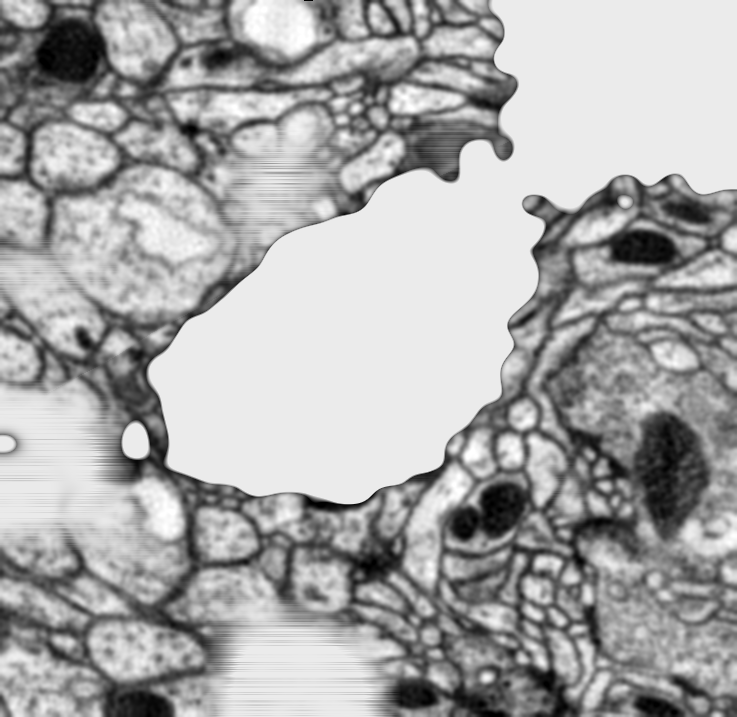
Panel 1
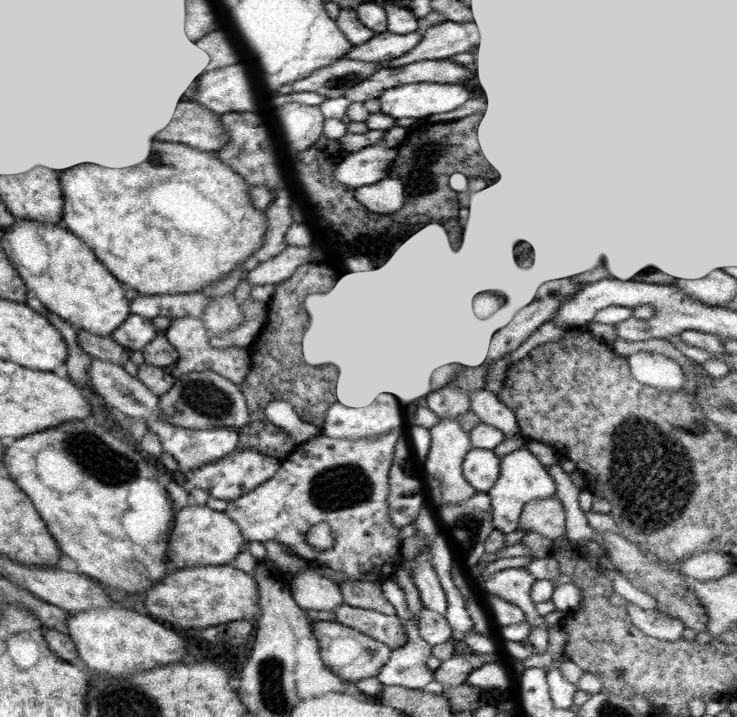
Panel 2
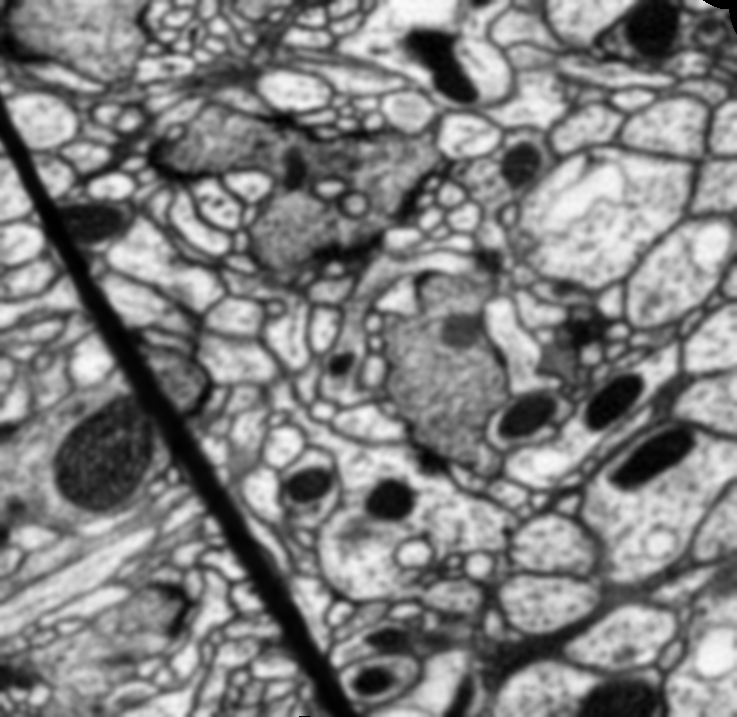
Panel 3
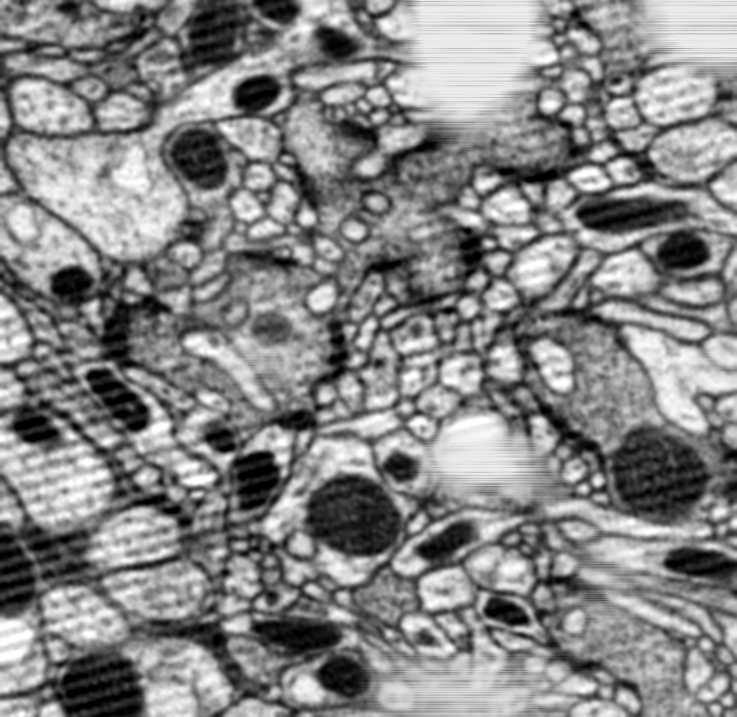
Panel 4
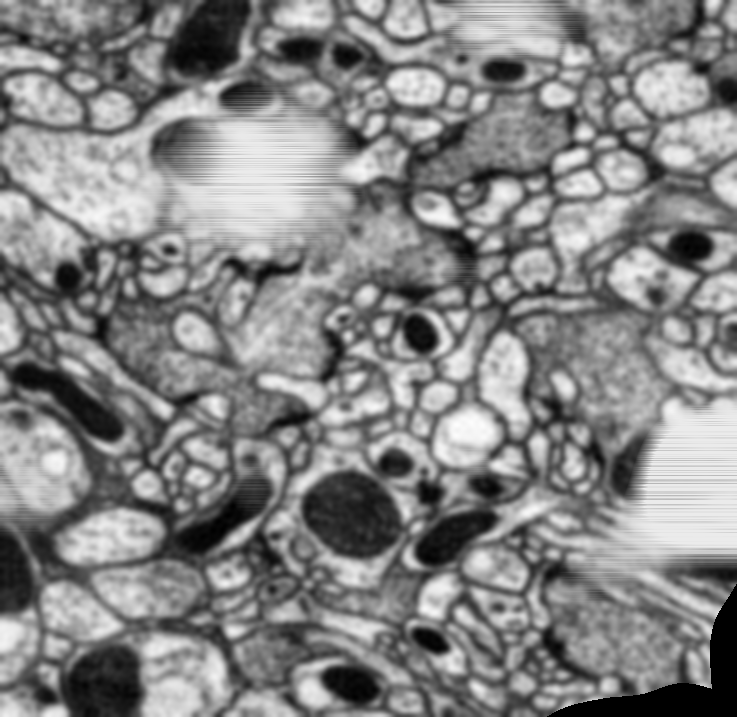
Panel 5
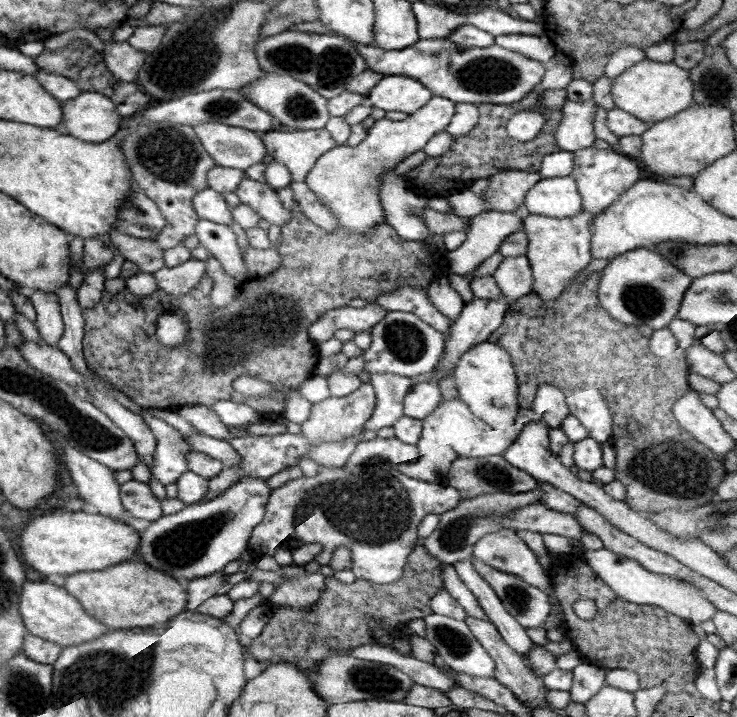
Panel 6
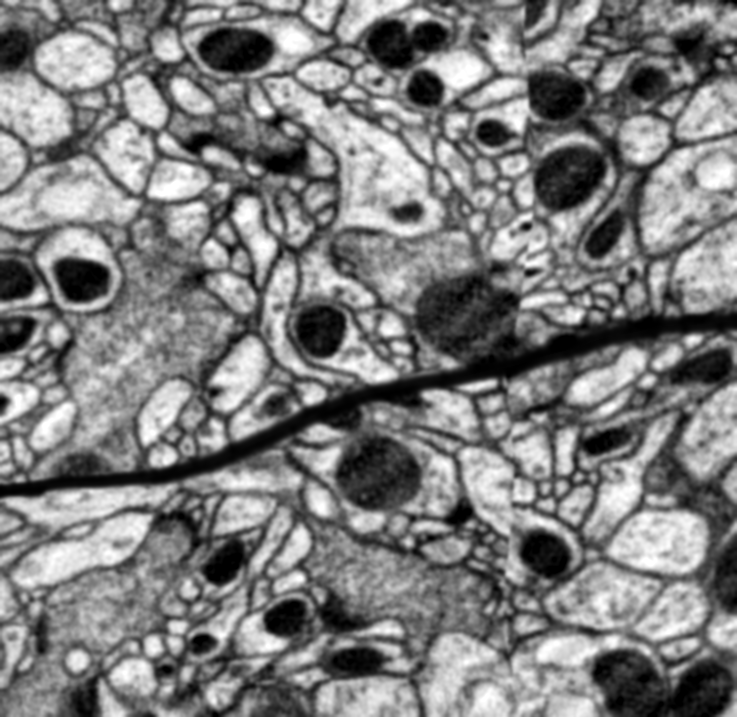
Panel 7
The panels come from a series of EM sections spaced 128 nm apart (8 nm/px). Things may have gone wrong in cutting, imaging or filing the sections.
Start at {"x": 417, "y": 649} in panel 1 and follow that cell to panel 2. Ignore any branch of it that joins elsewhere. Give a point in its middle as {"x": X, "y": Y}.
{"x": 386, "y": 629}

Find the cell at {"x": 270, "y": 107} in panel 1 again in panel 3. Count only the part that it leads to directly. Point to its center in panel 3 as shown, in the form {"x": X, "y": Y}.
{"x": 539, "y": 102}

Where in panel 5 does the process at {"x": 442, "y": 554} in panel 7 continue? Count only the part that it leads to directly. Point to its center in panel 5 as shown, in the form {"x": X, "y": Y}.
{"x": 301, "y": 608}

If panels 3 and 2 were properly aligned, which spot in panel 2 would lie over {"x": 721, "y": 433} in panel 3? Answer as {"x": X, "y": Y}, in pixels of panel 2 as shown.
{"x": 21, "y": 427}

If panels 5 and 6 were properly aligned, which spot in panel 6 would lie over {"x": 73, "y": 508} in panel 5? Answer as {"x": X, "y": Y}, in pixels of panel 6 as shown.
{"x": 59, "y": 516}

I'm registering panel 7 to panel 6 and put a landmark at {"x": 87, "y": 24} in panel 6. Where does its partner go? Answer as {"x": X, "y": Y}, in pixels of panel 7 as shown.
{"x": 637, "y": 44}

